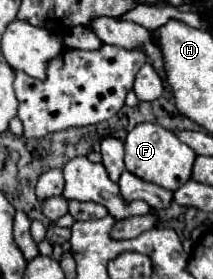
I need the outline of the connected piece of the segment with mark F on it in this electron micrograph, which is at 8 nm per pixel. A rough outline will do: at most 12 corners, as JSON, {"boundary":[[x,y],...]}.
{"boundary":[[137,125],[125,167],[169,191],[191,179],[195,151],[173,131]]}

